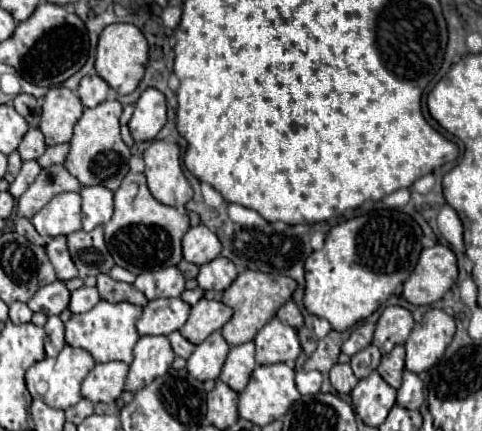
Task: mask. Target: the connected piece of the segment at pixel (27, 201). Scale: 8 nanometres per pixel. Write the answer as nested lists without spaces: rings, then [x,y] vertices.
[[[51,165],[47,169],[41,169],[33,185],[17,199],[17,217],[31,219],[55,195],[79,189],[79,181],[75,181],[75,177],[71,177],[71,173],[67,173],[63,165]]]

